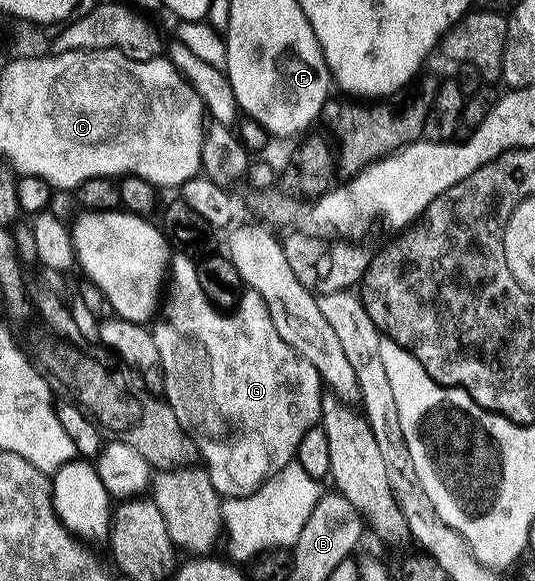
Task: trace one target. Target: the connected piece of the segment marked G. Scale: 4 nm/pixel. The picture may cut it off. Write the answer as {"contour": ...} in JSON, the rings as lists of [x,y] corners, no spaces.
{"contour":[[[183,252],[173,253],[162,309],[150,329],[160,357],[163,397],[187,430],[199,457],[204,457],[210,484],[221,499],[250,496],[295,459],[302,436],[320,421],[322,381],[314,364],[291,350],[278,336],[258,292],[245,289],[234,309],[225,312],[208,299],[202,284],[198,284],[196,262]]]}

